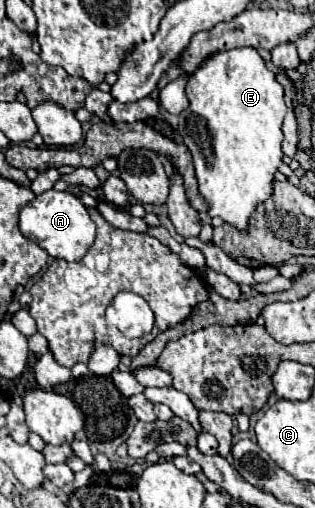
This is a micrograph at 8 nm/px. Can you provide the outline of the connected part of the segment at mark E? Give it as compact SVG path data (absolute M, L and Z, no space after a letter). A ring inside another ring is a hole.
M236 48L212 54L206 64L188 80L186 96L190 106L180 112L178 132L194 156L198 188L210 204L208 214L220 216L224 222L244 232L254 206L270 198L270 184L278 166L282 164L282 122L286 116L284 88L256 48Z

